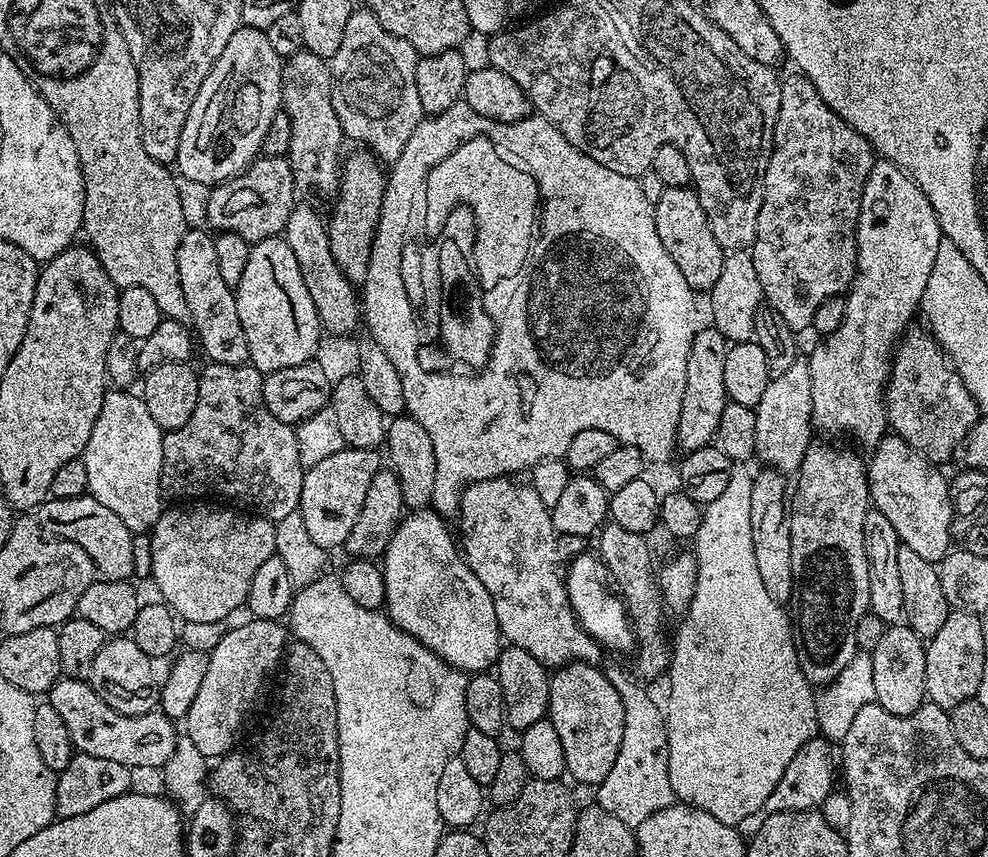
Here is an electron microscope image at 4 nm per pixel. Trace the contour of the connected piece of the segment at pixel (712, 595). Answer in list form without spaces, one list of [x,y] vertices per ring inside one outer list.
[[[733,467],[732,477],[726,485],[726,490],[714,502],[703,505],[704,517],[698,534],[694,537],[694,555],[696,557],[696,589],[694,598],[690,602],[688,611],[683,617],[684,625],[680,633],[674,636],[672,644],[672,663],[670,665],[670,677],[672,676],[672,689],[668,692],[668,704],[666,703],[666,715],[669,740],[669,772],[670,785],[673,786],[675,799],[681,804],[688,804],[692,808],[706,810],[706,814],[714,814],[718,822],[740,826],[743,820],[748,820],[756,811],[763,809],[767,799],[774,793],[787,766],[793,761],[795,754],[806,742],[810,742],[818,732],[816,717],[817,693],[813,685],[808,683],[806,674],[800,665],[801,653],[798,651],[797,637],[792,637],[794,624],[788,621],[784,613],[785,605],[770,594],[766,588],[766,582],[762,580],[762,574],[758,572],[758,558],[754,556],[754,534],[750,524],[750,494],[752,493],[753,473],[747,472],[747,467]]]

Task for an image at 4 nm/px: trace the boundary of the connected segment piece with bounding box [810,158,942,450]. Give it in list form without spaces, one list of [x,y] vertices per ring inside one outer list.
[[[883,158],[877,159],[866,178],[864,193],[860,199],[860,217],[856,223],[856,279],[853,280],[851,288],[846,293],[848,305],[846,306],[844,324],[834,334],[823,337],[822,342],[816,348],[816,353],[812,356],[812,360],[810,359],[812,370],[812,415],[815,423],[819,427],[821,424],[828,432],[849,432],[857,440],[855,443],[861,449],[875,449],[884,440],[886,433],[889,431],[886,389],[888,387],[888,374],[892,370],[892,354],[900,337],[904,335],[906,329],[913,323],[912,315],[918,312],[918,309],[921,307],[924,291],[926,290],[926,282],[930,282],[930,270],[934,270],[934,258],[938,255],[938,242],[940,239],[942,239],[942,233],[940,231],[940,223],[936,217],[936,211],[930,202],[930,198],[920,189],[919,184],[896,164],[892,164],[889,160]]]

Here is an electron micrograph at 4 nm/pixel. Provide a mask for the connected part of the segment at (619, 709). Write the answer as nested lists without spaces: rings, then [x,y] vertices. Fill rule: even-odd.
[[[566,664],[551,673],[550,702],[547,719],[552,721],[554,730],[558,730],[558,738],[562,741],[562,750],[566,753],[566,772],[580,784],[597,786],[606,778],[614,767],[615,759],[622,747],[624,708],[618,691],[604,676],[603,671],[594,664]]]

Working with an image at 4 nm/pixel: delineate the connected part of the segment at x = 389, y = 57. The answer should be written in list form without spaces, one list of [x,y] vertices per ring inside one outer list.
[[[354,10],[350,14],[350,22],[346,22],[346,35],[342,37],[342,46],[338,46],[338,54],[330,61],[332,69],[332,101],[334,114],[349,141],[357,140],[381,162],[394,162],[402,154],[406,146],[406,138],[414,134],[414,126],[424,119],[422,102],[418,102],[418,85],[414,83],[414,70],[418,54],[406,38],[395,36],[378,22],[373,12]]]

